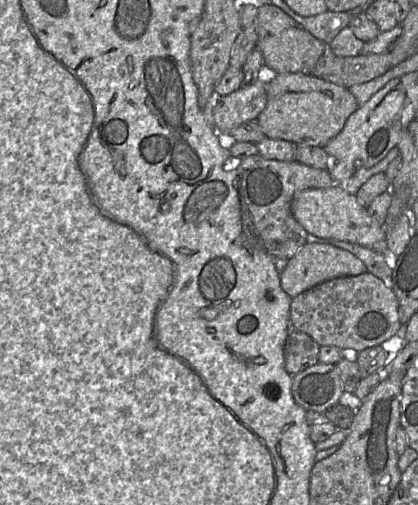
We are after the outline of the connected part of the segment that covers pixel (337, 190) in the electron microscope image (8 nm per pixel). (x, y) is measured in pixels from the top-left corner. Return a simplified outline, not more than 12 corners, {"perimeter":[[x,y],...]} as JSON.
{"perimeter":[[341,185],[298,192],[312,235],[387,254],[386,226]]}

